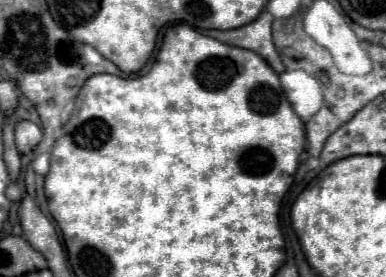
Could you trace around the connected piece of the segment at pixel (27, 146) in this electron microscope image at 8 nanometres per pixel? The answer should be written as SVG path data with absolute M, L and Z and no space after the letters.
M20 120L16 124L16 148L20 154L30 154L42 140L42 128L30 120Z

